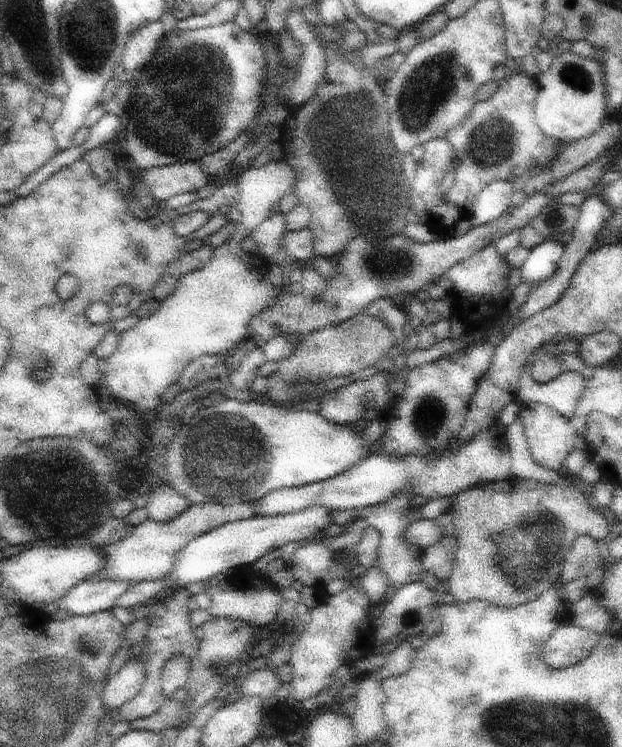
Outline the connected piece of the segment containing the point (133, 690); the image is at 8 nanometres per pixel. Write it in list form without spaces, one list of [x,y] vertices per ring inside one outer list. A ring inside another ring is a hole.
[[[133,652],[133,656],[129,656],[129,662],[111,680],[105,682],[105,690],[101,696],[105,708],[109,712],[113,708],[121,708],[141,692],[145,682],[147,682],[145,666]]]

